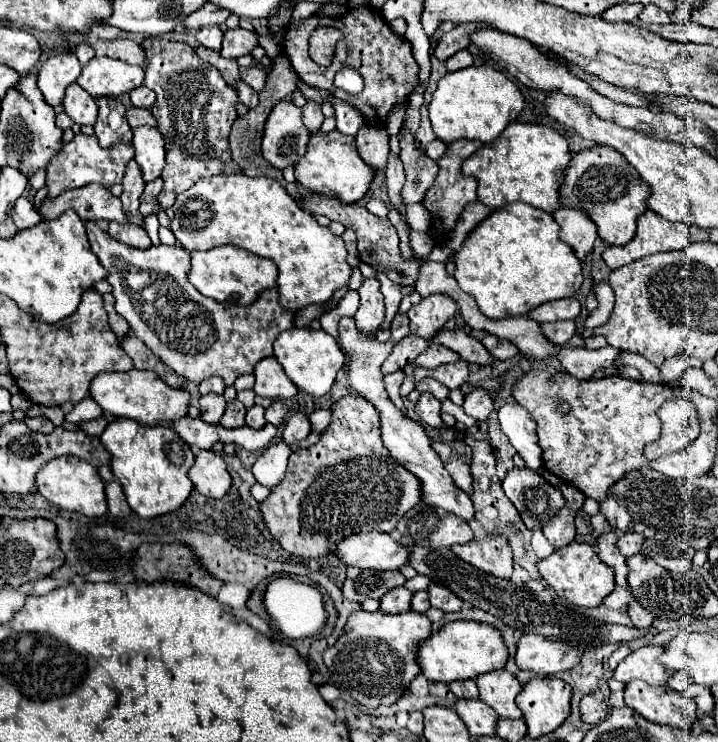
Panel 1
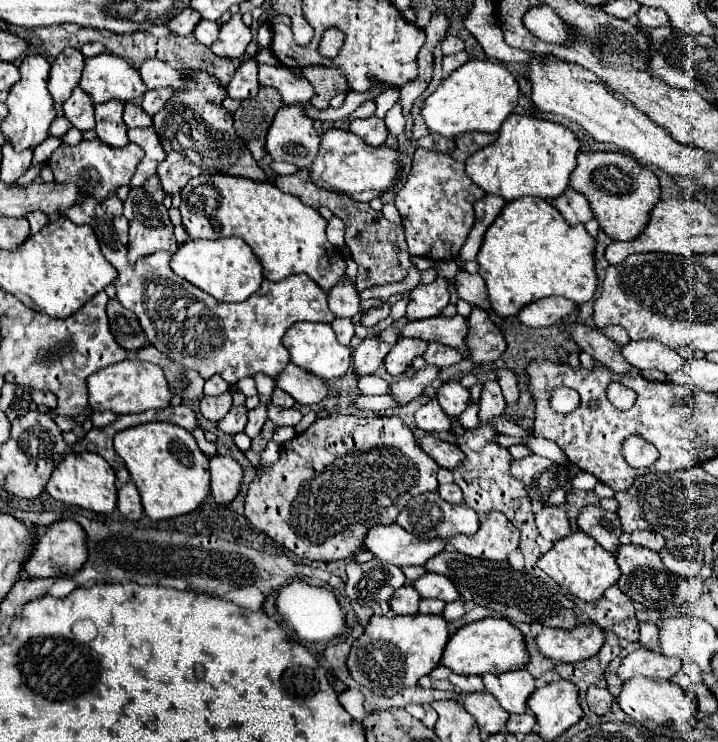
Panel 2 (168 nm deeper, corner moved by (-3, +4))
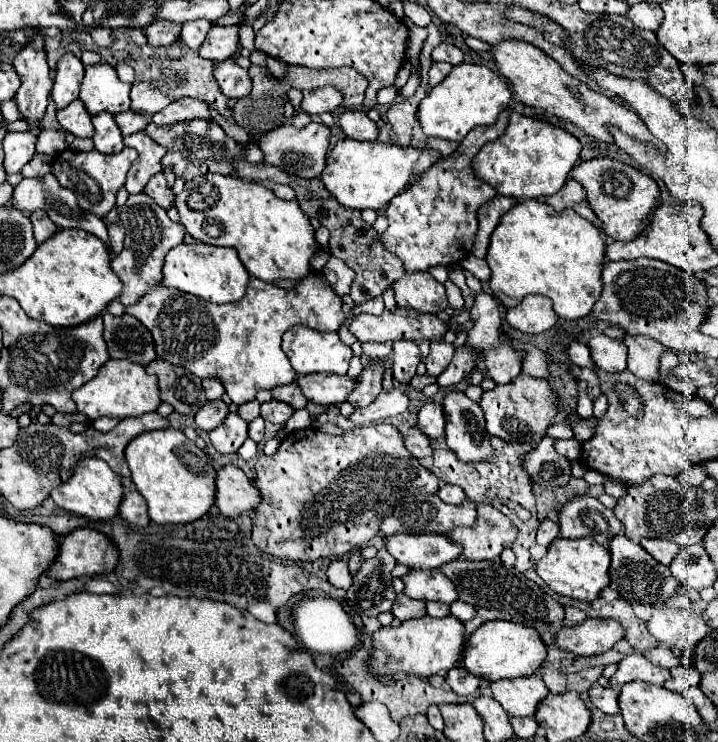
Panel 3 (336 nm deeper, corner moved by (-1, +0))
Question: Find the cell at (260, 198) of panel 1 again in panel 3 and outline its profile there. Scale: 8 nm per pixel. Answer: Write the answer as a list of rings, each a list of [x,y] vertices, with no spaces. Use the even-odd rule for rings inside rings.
[[[211,173],[185,181],[183,191],[175,199],[175,207],[181,225],[195,241],[237,249],[245,269],[261,281],[303,279],[311,271],[309,259],[319,245],[315,241],[315,229],[295,199],[283,201],[261,183]]]

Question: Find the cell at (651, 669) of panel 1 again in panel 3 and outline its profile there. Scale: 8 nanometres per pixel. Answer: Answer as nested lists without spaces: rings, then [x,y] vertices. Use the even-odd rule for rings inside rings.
[[[627,655],[621,663],[613,681],[617,685],[625,685],[629,681],[645,681],[651,685],[663,685],[669,679],[669,669],[653,665],[645,655]]]

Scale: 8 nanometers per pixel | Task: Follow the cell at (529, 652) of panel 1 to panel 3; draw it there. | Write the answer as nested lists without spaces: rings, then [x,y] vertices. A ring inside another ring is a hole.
[[[585,619],[581,625],[563,627],[555,641],[561,649],[575,655],[601,655],[609,651],[617,641],[621,641],[625,629],[615,619]]]

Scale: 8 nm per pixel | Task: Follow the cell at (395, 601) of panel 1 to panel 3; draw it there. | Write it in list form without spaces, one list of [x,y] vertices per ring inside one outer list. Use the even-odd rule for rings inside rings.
[[[397,593],[397,599],[393,601],[391,613],[393,613],[395,619],[399,619],[399,621],[423,617],[423,615],[425,615],[425,601],[415,601],[415,599],[407,597],[405,593]]]

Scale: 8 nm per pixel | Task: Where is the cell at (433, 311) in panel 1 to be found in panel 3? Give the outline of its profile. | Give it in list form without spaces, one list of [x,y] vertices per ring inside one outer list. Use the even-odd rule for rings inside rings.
[[[405,271],[405,275],[391,287],[395,291],[395,301],[399,307],[409,307],[421,313],[437,313],[449,305],[445,287],[429,273]]]

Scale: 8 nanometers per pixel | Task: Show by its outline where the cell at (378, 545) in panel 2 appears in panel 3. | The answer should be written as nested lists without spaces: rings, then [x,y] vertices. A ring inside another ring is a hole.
[[[393,535],[387,539],[387,551],[397,563],[415,569],[437,569],[463,555],[461,545],[447,535]]]

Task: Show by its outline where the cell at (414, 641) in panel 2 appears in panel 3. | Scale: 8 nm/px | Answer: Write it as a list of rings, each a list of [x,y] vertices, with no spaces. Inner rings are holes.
[[[429,615],[421,619],[403,621],[399,627],[381,627],[373,635],[373,659],[369,661],[369,671],[385,683],[393,683],[399,671],[429,677],[435,673],[447,673],[461,661],[461,653],[467,641],[465,627],[453,615],[443,619],[433,619]]]

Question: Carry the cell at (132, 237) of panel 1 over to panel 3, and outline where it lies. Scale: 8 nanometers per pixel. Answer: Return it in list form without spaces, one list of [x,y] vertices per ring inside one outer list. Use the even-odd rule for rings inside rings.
[[[109,223],[107,225],[107,231],[109,231],[109,245],[113,249],[113,253],[121,253],[123,249],[123,239],[125,239],[125,227],[121,223]]]

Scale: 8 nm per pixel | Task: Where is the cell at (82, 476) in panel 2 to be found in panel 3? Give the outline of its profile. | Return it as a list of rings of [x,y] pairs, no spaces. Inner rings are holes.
[[[85,457],[85,461],[77,463],[73,477],[51,491],[51,497],[57,507],[69,513],[101,521],[101,519],[111,519],[117,515],[119,503],[123,499],[123,485],[121,485],[121,477],[105,461],[97,457]]]

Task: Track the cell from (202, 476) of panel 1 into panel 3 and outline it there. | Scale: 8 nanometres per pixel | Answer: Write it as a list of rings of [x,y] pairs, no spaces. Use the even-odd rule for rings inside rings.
[[[225,465],[217,471],[217,495],[215,505],[227,517],[237,517],[255,511],[261,503],[261,493],[247,475],[235,467]]]

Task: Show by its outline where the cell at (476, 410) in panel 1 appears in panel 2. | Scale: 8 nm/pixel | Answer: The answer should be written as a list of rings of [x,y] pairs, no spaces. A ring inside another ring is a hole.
[[[497,381],[483,383],[481,399],[479,399],[479,419],[487,423],[491,417],[501,415],[505,411],[505,399],[501,395],[501,387]]]

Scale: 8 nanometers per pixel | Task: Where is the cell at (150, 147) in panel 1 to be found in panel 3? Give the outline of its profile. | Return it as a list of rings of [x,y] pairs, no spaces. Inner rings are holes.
[[[143,131],[135,133],[135,135],[129,135],[129,137],[123,137],[123,143],[127,147],[137,149],[137,153],[139,153],[139,157],[133,161],[133,165],[127,173],[125,187],[127,187],[129,193],[141,193],[143,187],[147,185],[147,181],[163,169],[161,159],[163,159],[167,149],[161,147],[159,143],[155,143]]]

